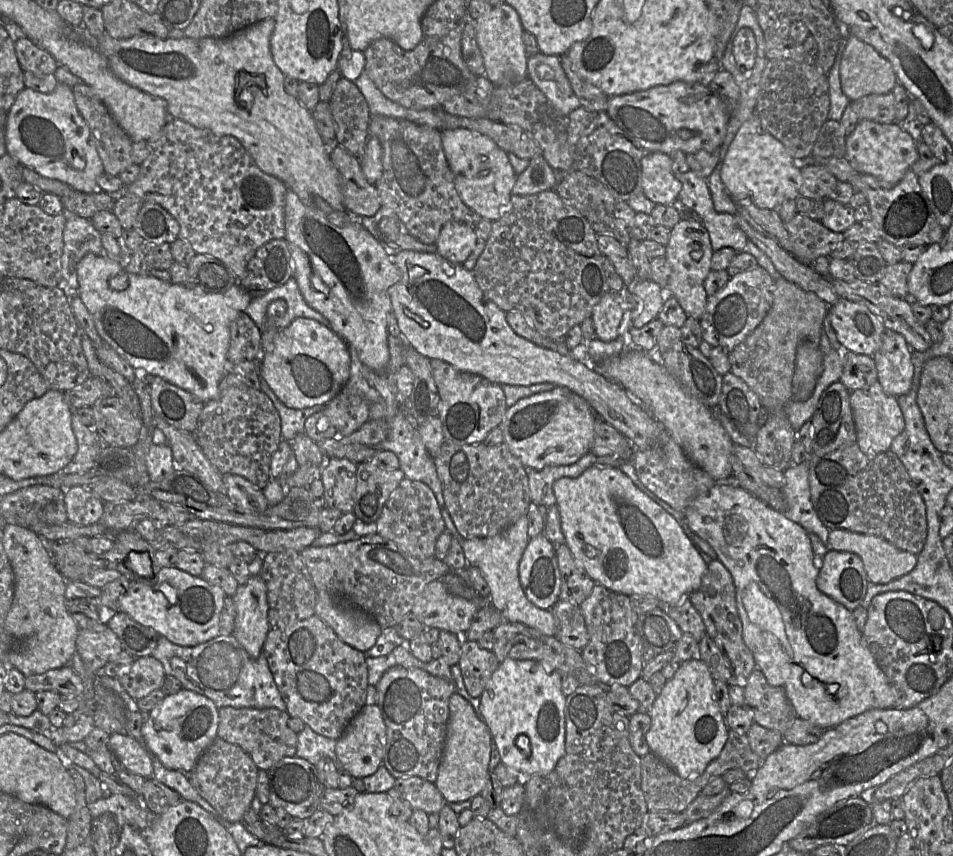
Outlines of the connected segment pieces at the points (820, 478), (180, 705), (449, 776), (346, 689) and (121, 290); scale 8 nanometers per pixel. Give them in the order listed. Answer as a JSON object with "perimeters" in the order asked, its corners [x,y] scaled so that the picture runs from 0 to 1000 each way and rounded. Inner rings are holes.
{"perimeters":[[[[899,519],[886,521],[866,532],[853,532],[849,540],[851,586],[864,612],[874,618],[886,618],[928,629],[941,640],[963,648],[973,629],[972,591],[958,567],[949,543],[935,527],[911,533]]],[[[191,804],[173,815],[151,836],[149,860],[154,876],[180,900],[199,903],[217,873],[229,861],[230,833],[216,813]]],[[[481,810],[472,814],[471,831],[465,883],[455,916],[469,938],[480,938],[505,929],[513,903],[516,860],[496,825]]],[[[332,717],[297,735],[284,734],[276,764],[304,838],[317,840],[336,859],[356,863],[384,824],[387,801],[384,763],[360,750]]],[[[91,297],[80,312],[82,339],[106,394],[135,426],[161,440],[169,440],[208,465],[212,471],[226,467],[230,449],[240,433],[238,412],[241,403],[241,377],[258,361],[264,348],[251,332],[234,342],[213,342],[195,333],[173,329],[161,322],[135,319],[125,305],[111,298]]]]}

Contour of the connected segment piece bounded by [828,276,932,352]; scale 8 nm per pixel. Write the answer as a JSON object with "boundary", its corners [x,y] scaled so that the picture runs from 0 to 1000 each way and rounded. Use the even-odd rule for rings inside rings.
{"boundary":[[[870,322],[869,325],[872,327],[876,341],[882,348],[888,348],[908,356],[915,366],[920,368],[925,374],[931,386],[936,386],[944,389],[950,395],[951,400],[957,409],[962,409],[964,411],[975,410],[978,403],[978,395],[971,384],[970,380],[961,373],[960,368],[957,364],[956,354],[954,354],[950,348],[941,348],[936,346],[925,333],[923,333],[923,331],[911,331],[900,326],[897,326],[893,329],[887,329],[884,327],[873,326]]]}

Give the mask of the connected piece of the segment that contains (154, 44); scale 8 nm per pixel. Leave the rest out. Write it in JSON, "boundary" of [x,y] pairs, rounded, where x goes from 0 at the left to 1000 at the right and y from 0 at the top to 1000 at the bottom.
{"boundary":[[[281,21],[235,44],[167,46],[143,42],[123,47],[113,40],[97,44],[86,35],[85,46],[112,69],[122,90],[155,110],[172,116],[178,139],[188,139],[207,150],[220,152],[228,159],[239,158],[248,161],[276,201],[295,210],[318,237],[332,241],[342,251],[352,246],[365,249],[359,234],[356,202],[326,130],[321,129],[298,104],[299,88],[288,74],[283,58],[288,32],[289,22]]]}

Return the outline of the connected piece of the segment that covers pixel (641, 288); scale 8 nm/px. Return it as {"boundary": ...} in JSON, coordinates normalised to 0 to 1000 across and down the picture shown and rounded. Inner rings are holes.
{"boundary":[[[666,326],[657,334],[658,340],[675,354],[672,367],[664,374],[664,382],[673,383],[690,371],[696,357],[695,335],[683,327]]]}

